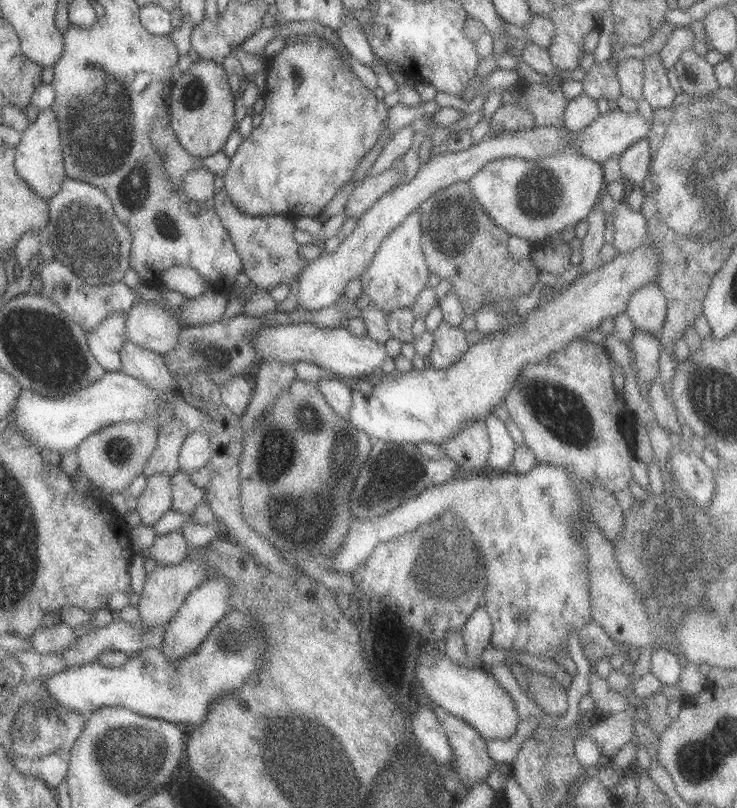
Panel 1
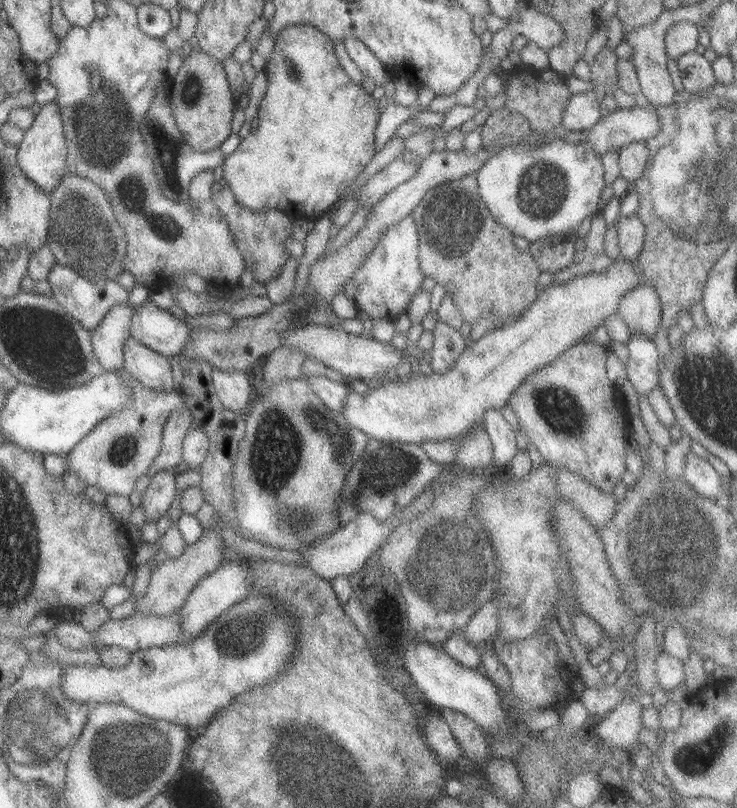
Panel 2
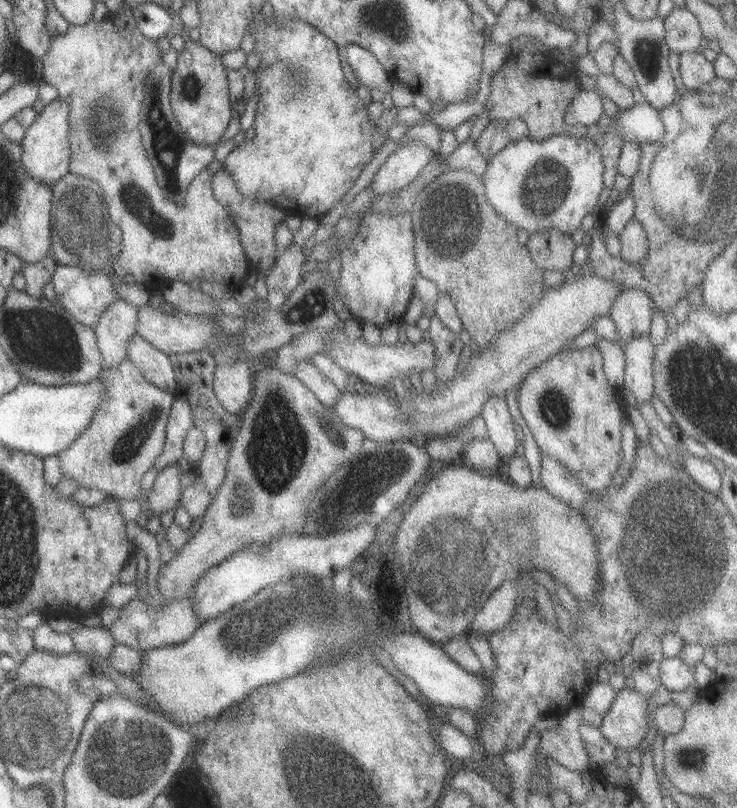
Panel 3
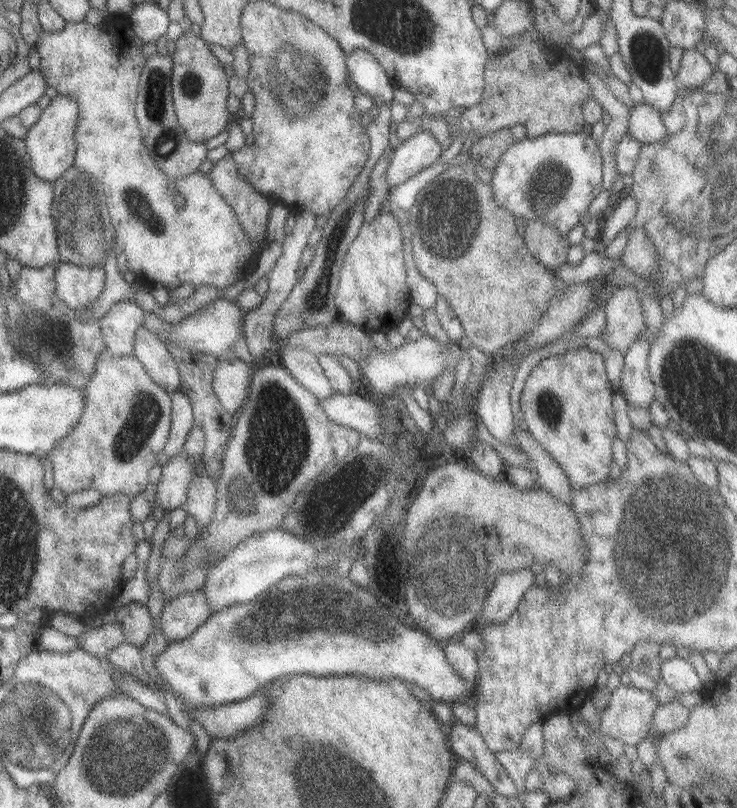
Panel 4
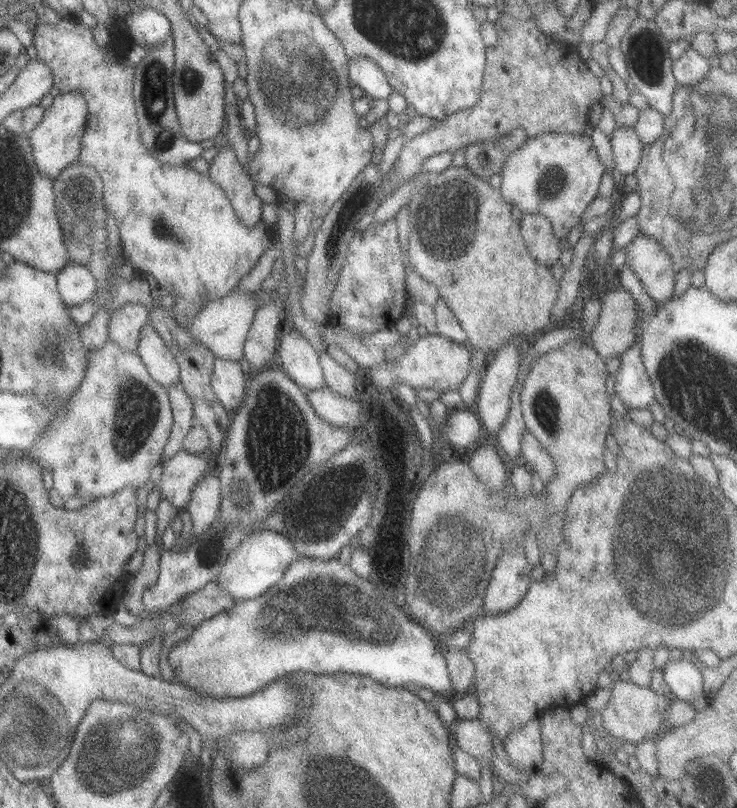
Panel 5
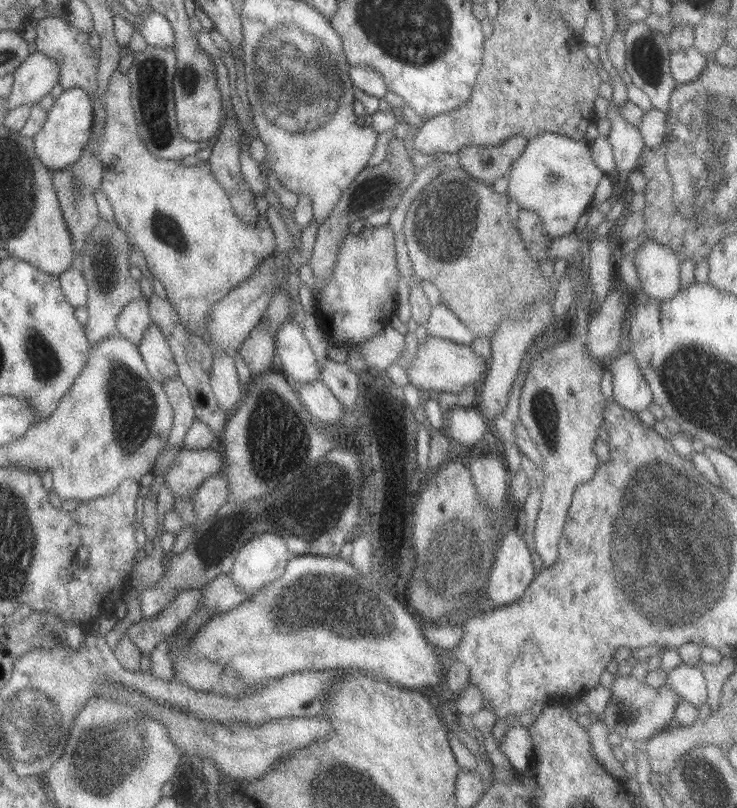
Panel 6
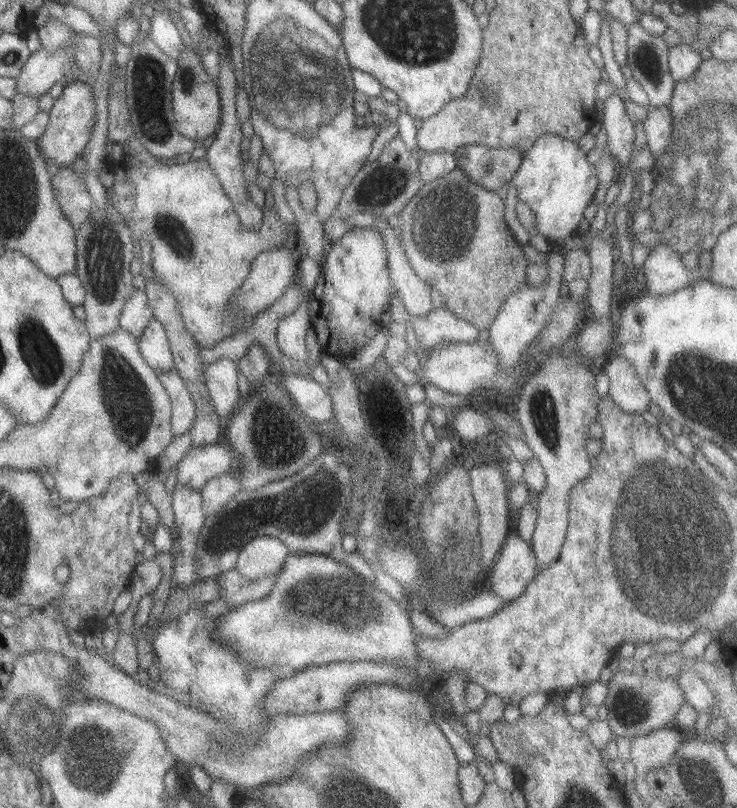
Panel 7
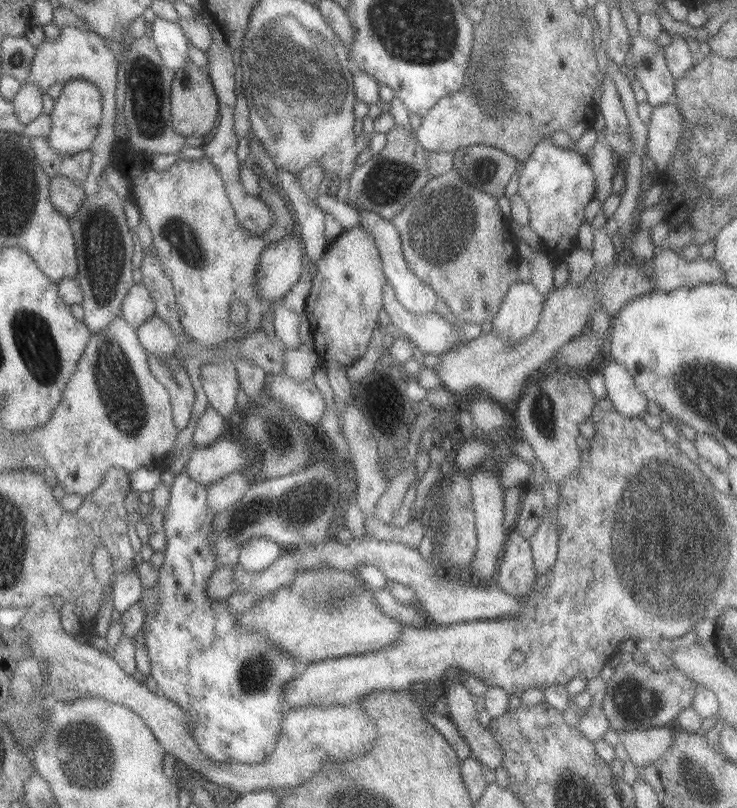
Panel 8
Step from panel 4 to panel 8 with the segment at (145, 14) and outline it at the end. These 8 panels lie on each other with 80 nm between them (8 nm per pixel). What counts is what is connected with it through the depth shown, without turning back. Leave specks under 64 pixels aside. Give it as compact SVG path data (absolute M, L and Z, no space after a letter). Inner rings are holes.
M155 17L147 33L156 46L161 62L169 70L181 69L189 61L187 58L186 38L181 27L174 22Z

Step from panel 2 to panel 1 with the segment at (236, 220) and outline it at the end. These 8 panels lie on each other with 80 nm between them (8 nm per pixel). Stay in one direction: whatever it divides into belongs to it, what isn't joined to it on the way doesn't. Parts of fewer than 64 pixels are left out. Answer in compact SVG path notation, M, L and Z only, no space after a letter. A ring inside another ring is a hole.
M223 187L220 191L214 191L213 200L214 211L218 216L219 222L223 225L235 252L239 255L242 264L241 273L248 278L251 284L254 284L257 289L268 291L278 284L290 284L298 278L306 261L297 253L298 243L292 236L294 226L290 217L279 214L274 214L273 216L249 216L243 214L227 198Z

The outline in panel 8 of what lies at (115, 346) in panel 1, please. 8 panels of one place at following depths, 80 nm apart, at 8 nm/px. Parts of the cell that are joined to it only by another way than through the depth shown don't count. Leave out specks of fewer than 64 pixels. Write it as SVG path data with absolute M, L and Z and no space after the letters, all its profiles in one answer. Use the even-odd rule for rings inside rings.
M133 284L125 293L120 304L120 317L136 330L154 314L154 306L147 289L141 284Z

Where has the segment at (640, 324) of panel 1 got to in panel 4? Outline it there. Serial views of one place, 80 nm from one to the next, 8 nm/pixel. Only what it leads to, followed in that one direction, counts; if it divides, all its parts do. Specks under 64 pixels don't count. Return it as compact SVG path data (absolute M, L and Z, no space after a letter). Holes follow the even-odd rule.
M633 287L610 288L603 312L606 325L601 340L624 355L646 330L638 292Z

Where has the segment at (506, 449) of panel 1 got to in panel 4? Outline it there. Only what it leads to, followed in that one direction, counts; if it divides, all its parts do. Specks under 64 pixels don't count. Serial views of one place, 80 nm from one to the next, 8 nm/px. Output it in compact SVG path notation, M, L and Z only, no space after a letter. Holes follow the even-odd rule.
M497 362L497 369L481 384L473 415L483 424L492 438L503 446L510 446L513 417L509 392L514 378L513 367L509 363Z

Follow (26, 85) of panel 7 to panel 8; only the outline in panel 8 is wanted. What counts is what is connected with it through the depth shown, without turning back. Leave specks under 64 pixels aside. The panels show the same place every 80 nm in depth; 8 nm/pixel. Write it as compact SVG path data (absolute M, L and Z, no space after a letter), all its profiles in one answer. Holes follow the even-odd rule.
M60 27L57 38L44 40L34 48L34 55L28 66L28 75L23 83L32 84L37 90L45 93L51 84L61 83L73 79L83 79L93 83L99 91L101 98L100 123L88 150L91 152L90 167L86 177L82 180L83 192L86 196L95 194L98 189L98 180L102 170L109 164L110 157L115 149L115 136L113 135L115 101L115 72L117 62L111 51L105 47L104 39L89 30Z

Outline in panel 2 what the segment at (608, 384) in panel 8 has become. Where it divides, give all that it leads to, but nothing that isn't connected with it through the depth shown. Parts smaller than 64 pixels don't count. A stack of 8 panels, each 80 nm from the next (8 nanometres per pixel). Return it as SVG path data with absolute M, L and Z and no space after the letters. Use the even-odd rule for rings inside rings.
M631 335L625 344L628 358L625 363L626 380L631 388L641 396L657 386L658 353L651 339Z

